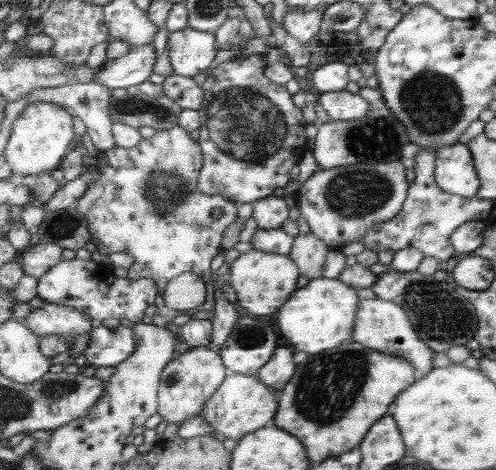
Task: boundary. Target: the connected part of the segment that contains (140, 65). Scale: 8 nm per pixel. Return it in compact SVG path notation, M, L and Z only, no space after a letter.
M152 43L132 48L127 54L107 60L93 79L110 89L132 87L148 82L157 62Z

